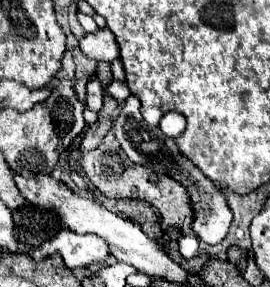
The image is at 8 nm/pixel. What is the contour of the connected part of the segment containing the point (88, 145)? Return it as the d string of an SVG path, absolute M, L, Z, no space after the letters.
M104 94L104 106L102 106L102 110L98 112L98 122L94 122L94 124L88 128L88 132L86 132L86 136L84 136L82 144L80 144L80 150L82 150L82 152L94 150L94 148L98 148L98 146L102 144L104 136L106 136L106 134L110 132L110 128L112 128L112 112L116 110L116 106L118 106L118 102L116 102L110 94Z

